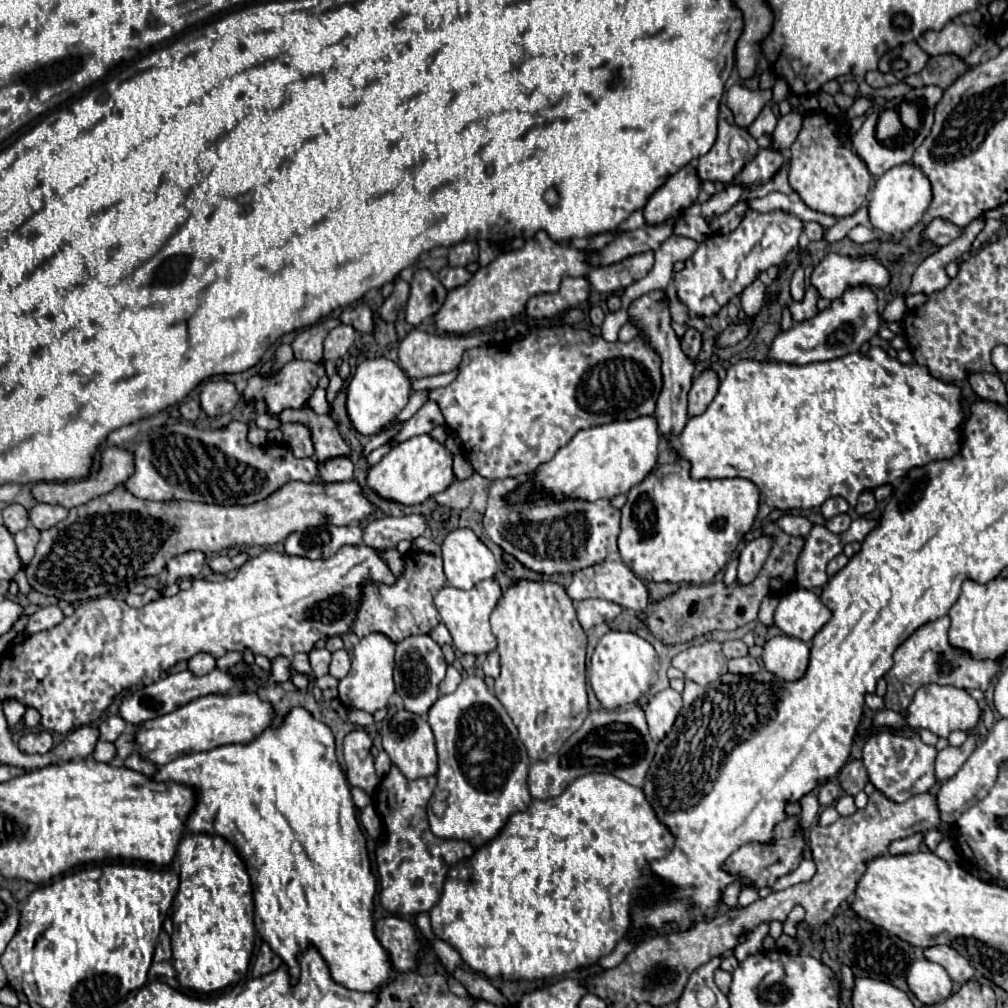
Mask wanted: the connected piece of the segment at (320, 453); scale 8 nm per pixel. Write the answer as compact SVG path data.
M303 406L297 410L297 418L283 418L283 414L277 416L283 422L303 422L311 426L313 430L313 444L315 444L315 462L325 462L329 458L347 456L349 446L343 442L343 438L337 432L337 424L331 420L331 416L315 414L309 410L309 406Z

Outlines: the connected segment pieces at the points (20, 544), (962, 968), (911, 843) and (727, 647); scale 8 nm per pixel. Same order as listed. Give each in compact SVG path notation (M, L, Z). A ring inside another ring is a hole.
M31 524L15 534L15 544L17 544L17 552L19 552L23 566L27 566L29 560L35 556L37 542L39 542L39 530Z
M935 946L935 948L925 950L923 954L925 954L927 960L941 964L949 972L949 976L951 976L953 982L965 984L975 974L975 968L969 964L969 960L965 960L961 954L957 954L949 946Z
M915 834L915 836L909 836L909 838L897 840L897 842L893 842L889 846L889 854L909 854L909 852L917 852L921 840L923 840L923 834Z
M729 640L729 642L723 642L723 654L727 658L747 656L747 646L745 646L743 640Z

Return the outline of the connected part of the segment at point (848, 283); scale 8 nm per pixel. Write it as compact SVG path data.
M829 254L811 274L811 284L819 290L821 298L827 300L837 300L837 296L843 296L849 288L885 288L889 282L891 272L873 254L861 254L855 258Z

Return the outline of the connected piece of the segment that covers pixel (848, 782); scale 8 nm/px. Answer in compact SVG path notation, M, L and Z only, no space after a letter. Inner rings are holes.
M849 760L839 772L839 782L841 782L841 788L849 796L857 796L865 788L865 784L869 782L863 762L861 760Z

